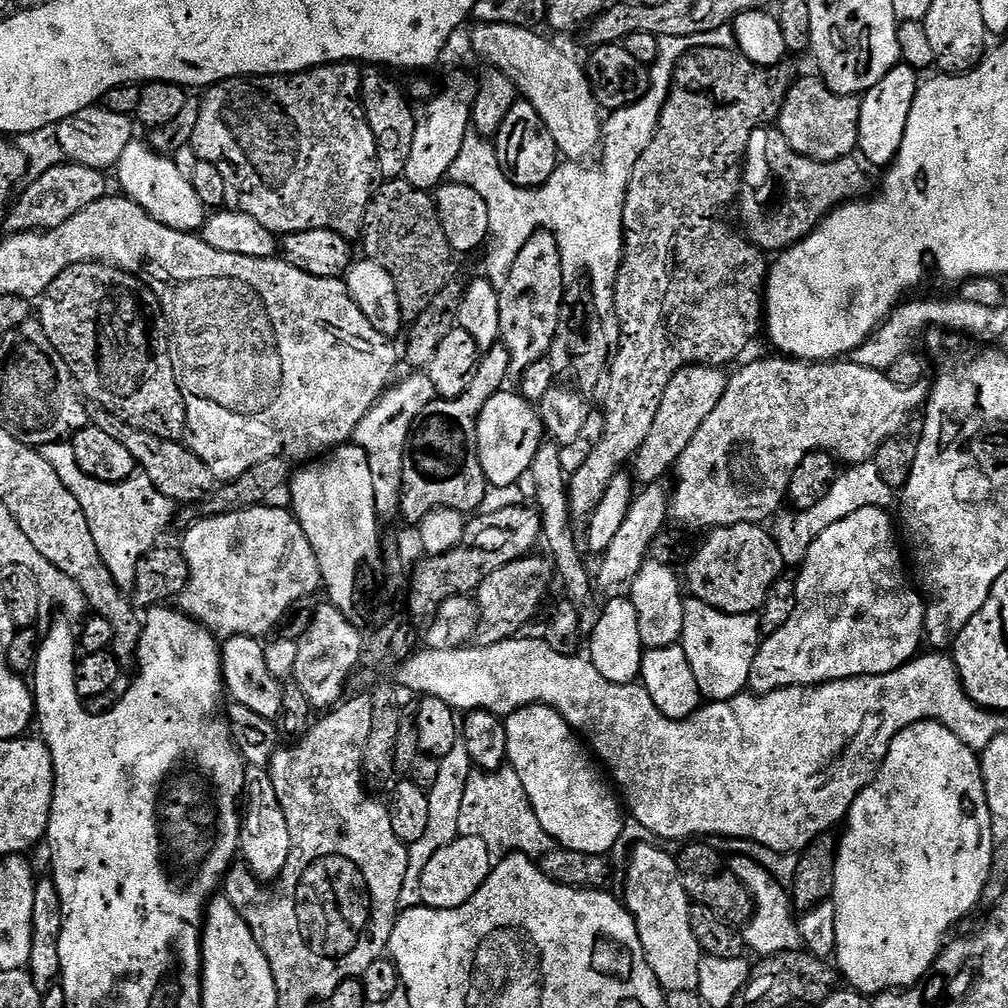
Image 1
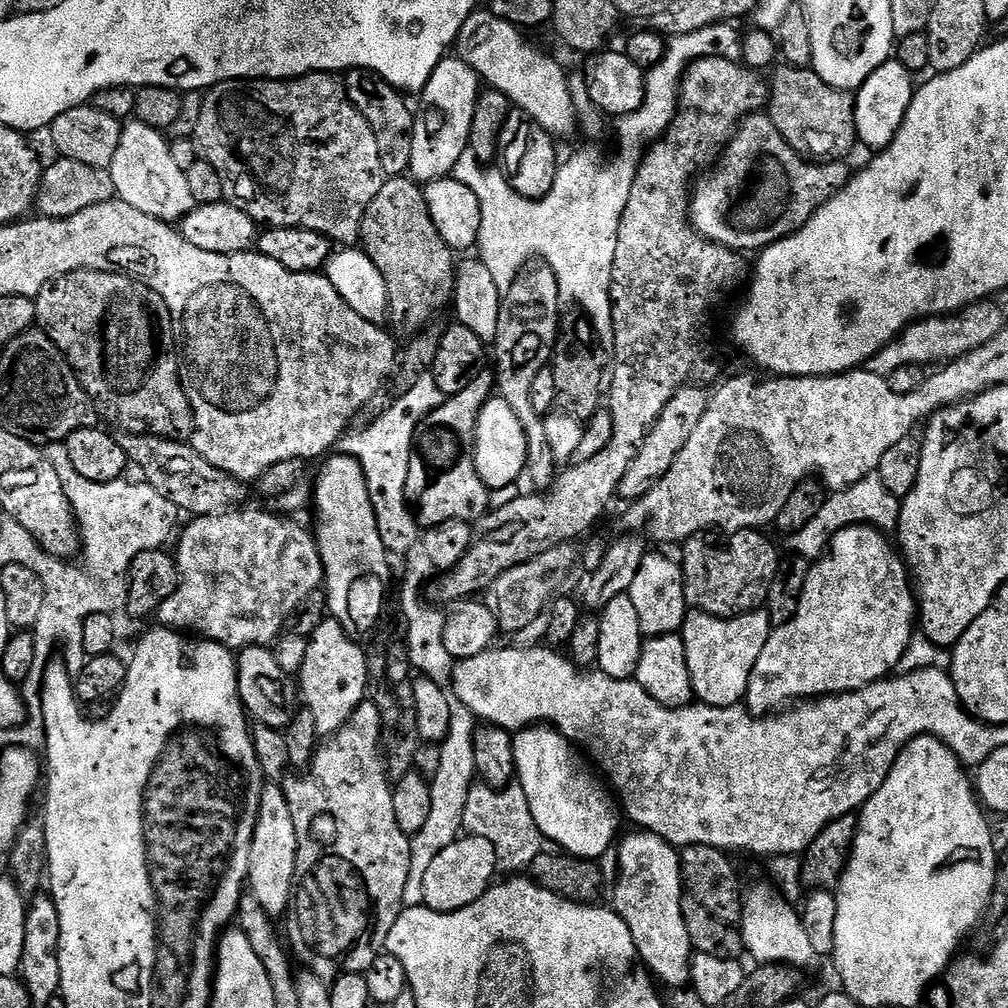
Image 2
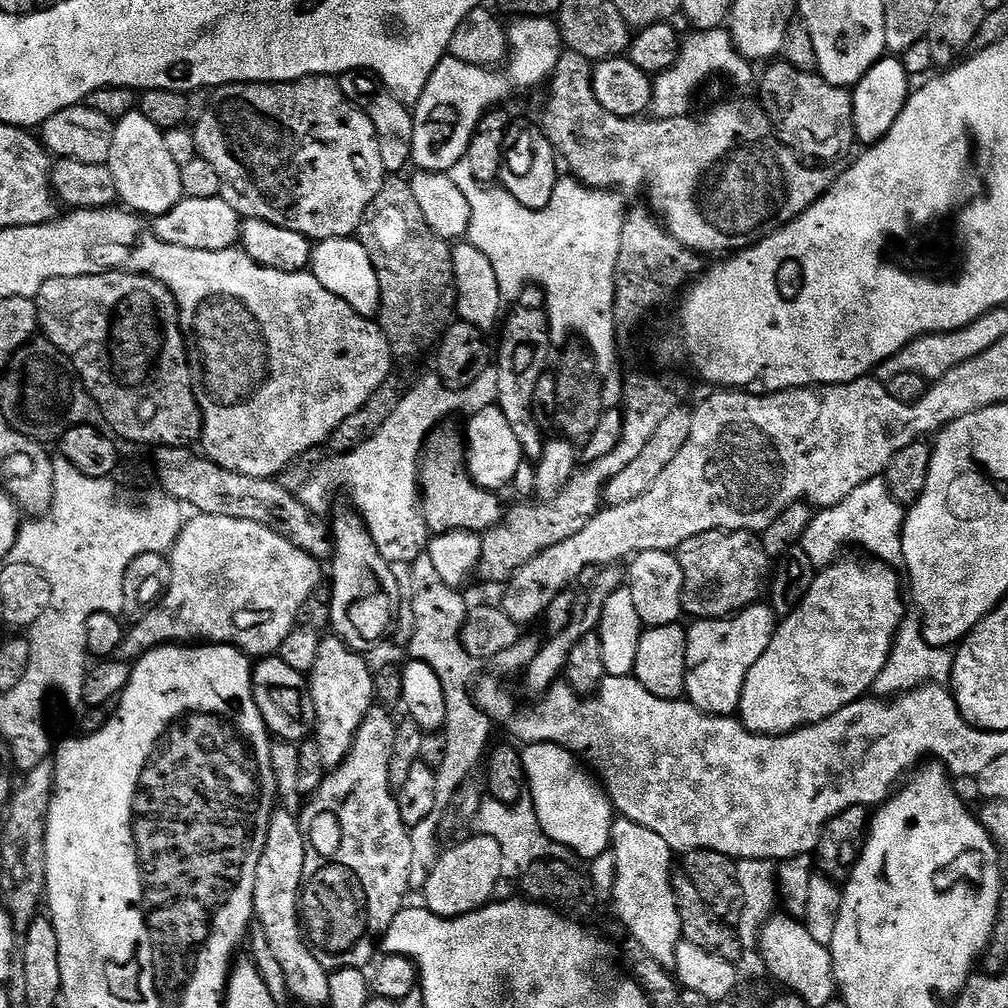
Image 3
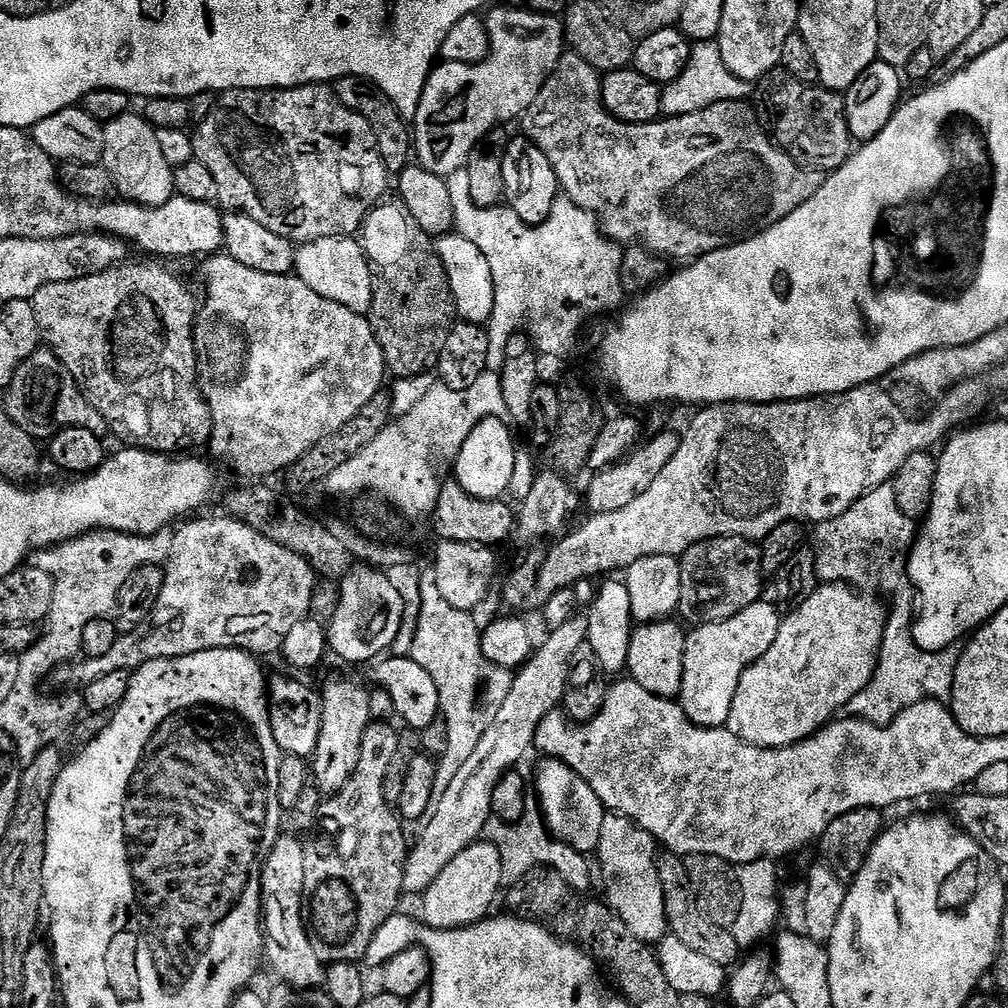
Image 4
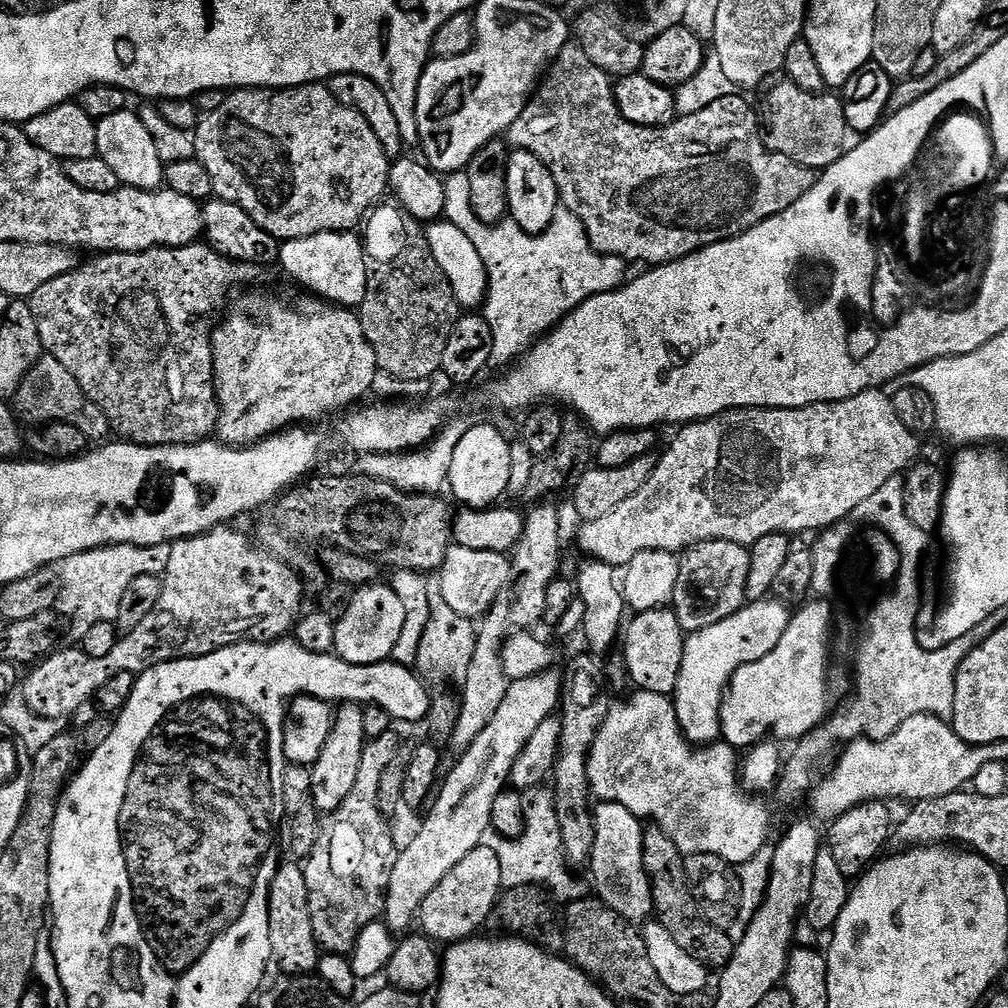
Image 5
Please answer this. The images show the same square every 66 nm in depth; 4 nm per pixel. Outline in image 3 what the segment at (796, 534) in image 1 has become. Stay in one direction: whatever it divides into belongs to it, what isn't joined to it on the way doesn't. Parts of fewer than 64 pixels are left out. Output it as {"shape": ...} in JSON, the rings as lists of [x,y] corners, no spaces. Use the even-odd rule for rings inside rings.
{"shape":[[[877,478],[870,482],[862,482],[862,486],[858,486],[858,490],[854,490],[854,494],[850,494],[850,498],[842,498],[842,502],[838,502],[838,506],[830,506],[829,508],[821,508],[813,515],[810,526],[806,526],[806,534],[800,539],[799,547],[810,558],[810,562],[814,562],[817,570],[823,570],[836,563],[841,559],[843,550],[847,544],[853,544],[856,548],[861,548],[864,552],[869,552],[869,557],[875,558],[879,563],[889,564],[891,568],[899,569],[904,563],[904,555],[902,554],[902,534],[904,533],[904,518],[906,515],[905,505],[899,504],[890,494],[888,483],[883,478]]]}

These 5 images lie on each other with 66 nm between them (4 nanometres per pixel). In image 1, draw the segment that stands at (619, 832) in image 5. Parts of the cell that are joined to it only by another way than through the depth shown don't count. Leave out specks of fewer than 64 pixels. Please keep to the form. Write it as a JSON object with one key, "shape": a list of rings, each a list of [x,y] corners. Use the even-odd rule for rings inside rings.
{"shape":[[[655,843],[640,844],[628,860],[628,877],[624,880],[622,903],[638,926],[638,938],[665,993],[674,990],[697,991],[699,964],[702,957],[698,938],[690,926],[690,914],[694,904],[688,899],[688,891],[682,886],[677,857],[663,852]]]}

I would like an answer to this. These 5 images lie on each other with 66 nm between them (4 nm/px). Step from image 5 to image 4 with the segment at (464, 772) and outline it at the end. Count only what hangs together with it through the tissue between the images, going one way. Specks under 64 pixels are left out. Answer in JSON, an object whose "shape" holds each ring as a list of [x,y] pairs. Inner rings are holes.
{"shape":[[[573,618],[566,622],[566,626],[558,626],[547,634],[549,636],[541,644],[539,641],[532,657],[520,665],[506,702],[486,727],[474,754],[463,763],[462,770],[455,775],[445,794],[435,801],[423,825],[422,836],[409,849],[403,872],[405,893],[422,894],[455,858],[457,852],[466,850],[469,844],[481,839],[492,816],[494,786],[498,786],[505,774],[517,767],[516,763],[527,754],[528,748],[530,752],[535,745],[536,731],[542,718],[563,705],[566,678],[570,674],[570,658],[574,658],[574,650],[578,650],[578,646],[588,642],[588,621]]]}

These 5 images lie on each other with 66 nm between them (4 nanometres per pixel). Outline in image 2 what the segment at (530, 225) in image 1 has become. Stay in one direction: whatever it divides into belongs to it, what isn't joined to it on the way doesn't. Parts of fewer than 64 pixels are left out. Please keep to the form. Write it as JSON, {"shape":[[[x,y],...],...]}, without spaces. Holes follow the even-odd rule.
{"shape":[[[721,22],[694,30],[694,34],[671,37],[667,41],[662,62],[647,69],[644,78],[646,98],[642,106],[638,106],[634,114],[626,114],[615,121],[616,140],[620,143],[616,158],[605,163],[598,145],[584,147],[557,167],[554,185],[542,199],[528,199],[518,194],[501,169],[483,165],[470,150],[463,152],[462,158],[455,163],[452,178],[469,186],[478,196],[479,205],[482,206],[482,225],[476,248],[479,259],[502,292],[513,285],[531,263],[530,258],[542,261],[558,282],[561,301],[577,306],[584,312],[592,323],[600,347],[605,350],[612,348],[615,320],[615,307],[609,294],[612,266],[620,220],[642,153],[646,146],[659,141],[671,126],[672,119],[676,117],[676,101],[680,98],[680,81],[694,61],[707,56],[743,61],[742,32],[736,27],[735,23]]]}

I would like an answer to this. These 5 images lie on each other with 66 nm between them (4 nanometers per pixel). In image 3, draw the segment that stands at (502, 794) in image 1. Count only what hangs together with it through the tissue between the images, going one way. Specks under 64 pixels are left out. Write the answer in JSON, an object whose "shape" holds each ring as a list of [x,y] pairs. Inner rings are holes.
{"shape":[[[491,798],[480,801],[480,807],[476,809],[475,816],[471,817],[475,831],[486,838],[494,838],[498,846],[502,846],[502,877],[505,881],[515,881],[523,876],[534,862],[548,858],[556,858],[561,855],[560,845],[549,841],[548,836],[542,830],[538,822],[538,814],[534,810],[531,799],[522,798],[517,804],[503,804]]]}

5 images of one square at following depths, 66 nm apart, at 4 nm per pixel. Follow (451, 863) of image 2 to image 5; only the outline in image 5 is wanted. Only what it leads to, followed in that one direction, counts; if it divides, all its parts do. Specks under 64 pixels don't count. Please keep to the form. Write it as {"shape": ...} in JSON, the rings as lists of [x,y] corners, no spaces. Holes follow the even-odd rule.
{"shape":[[[481,846],[466,854],[466,858],[458,862],[421,902],[418,924],[424,927],[421,928],[423,935],[433,942],[459,942],[475,937],[479,933],[476,931],[495,913],[496,902],[502,895],[501,878],[502,870],[494,850]]]}

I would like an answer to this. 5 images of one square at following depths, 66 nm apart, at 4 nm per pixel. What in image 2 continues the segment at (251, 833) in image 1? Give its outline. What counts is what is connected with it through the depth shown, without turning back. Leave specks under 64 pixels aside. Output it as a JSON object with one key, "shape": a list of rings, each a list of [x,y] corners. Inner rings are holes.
{"shape":[[[265,783],[254,842],[250,846],[247,887],[267,916],[280,918],[287,913],[296,883],[297,858],[298,834],[294,830],[294,814],[290,814],[290,802],[286,802],[283,787],[279,783]]]}

